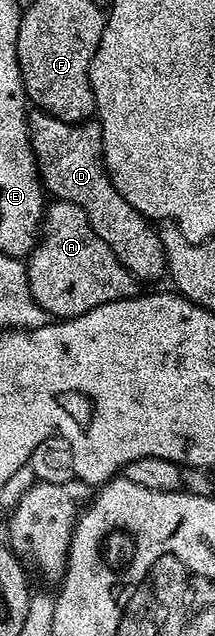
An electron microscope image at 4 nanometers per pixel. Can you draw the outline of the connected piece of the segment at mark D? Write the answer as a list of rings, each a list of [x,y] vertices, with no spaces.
[[[37,108],[26,115],[30,147],[38,161],[38,176],[47,195],[60,202],[76,204],[88,216],[96,236],[116,252],[116,260],[128,268],[139,283],[158,282],[167,277],[166,253],[158,230],[112,184],[102,159],[102,125],[96,120],[65,122]]]

